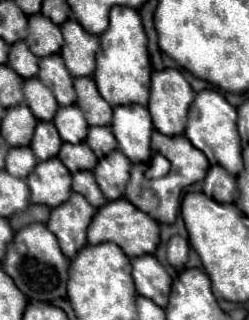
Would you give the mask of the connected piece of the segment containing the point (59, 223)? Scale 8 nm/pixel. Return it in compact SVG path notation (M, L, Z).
M72 192L72 196L60 204L60 208L52 208L48 228L58 238L66 258L74 258L76 252L86 244L86 230L94 212L96 208L92 208L78 192Z

